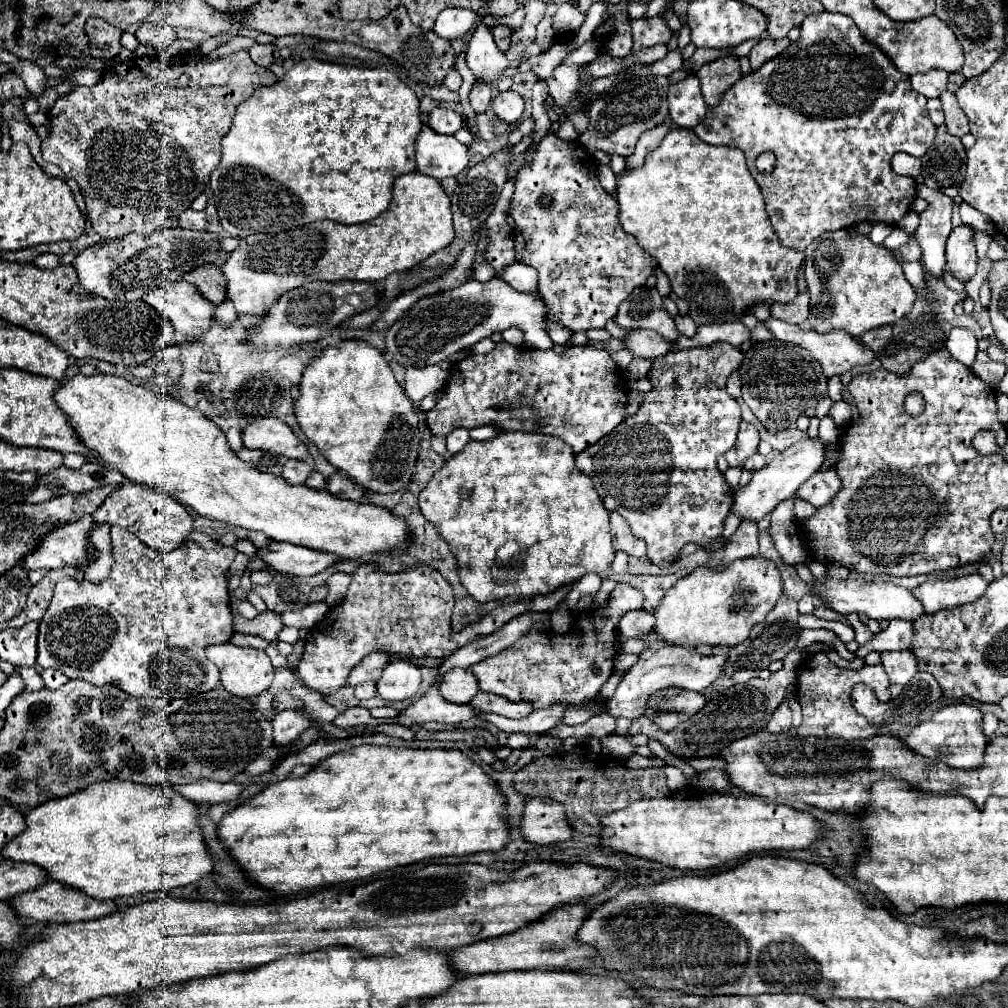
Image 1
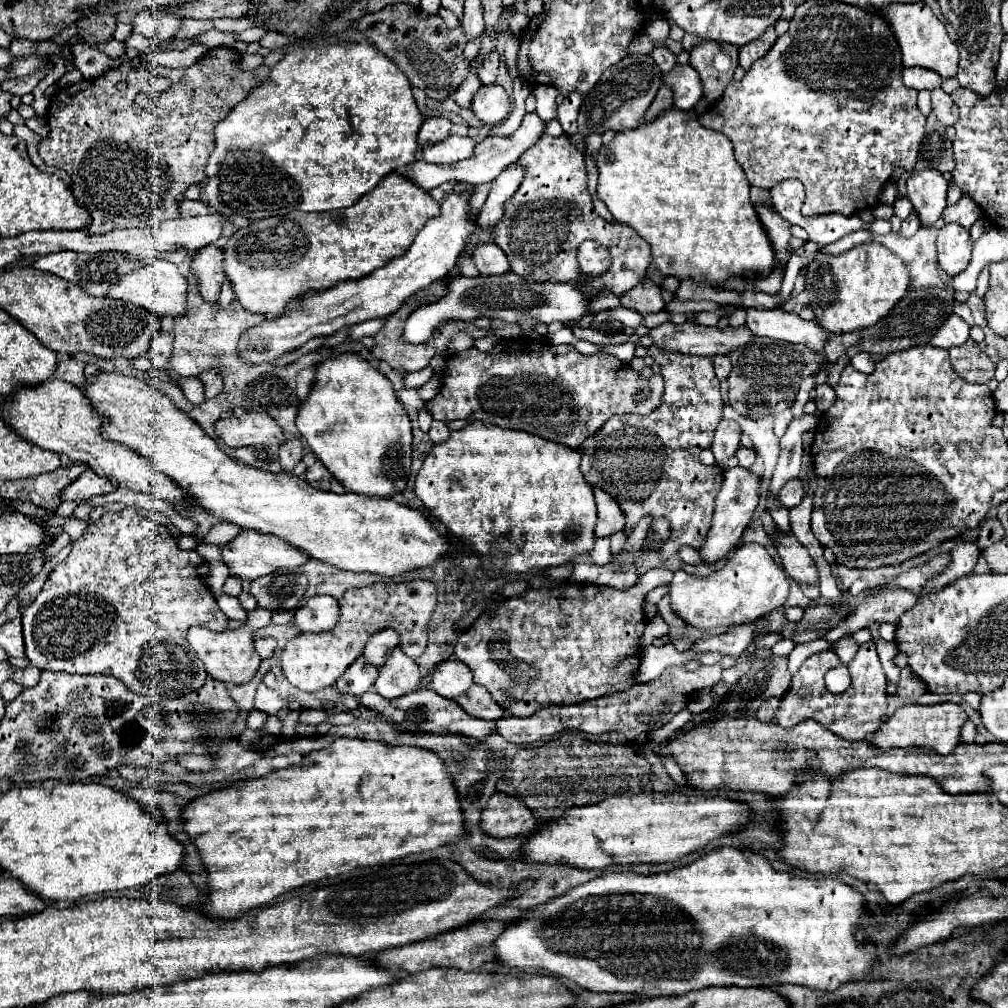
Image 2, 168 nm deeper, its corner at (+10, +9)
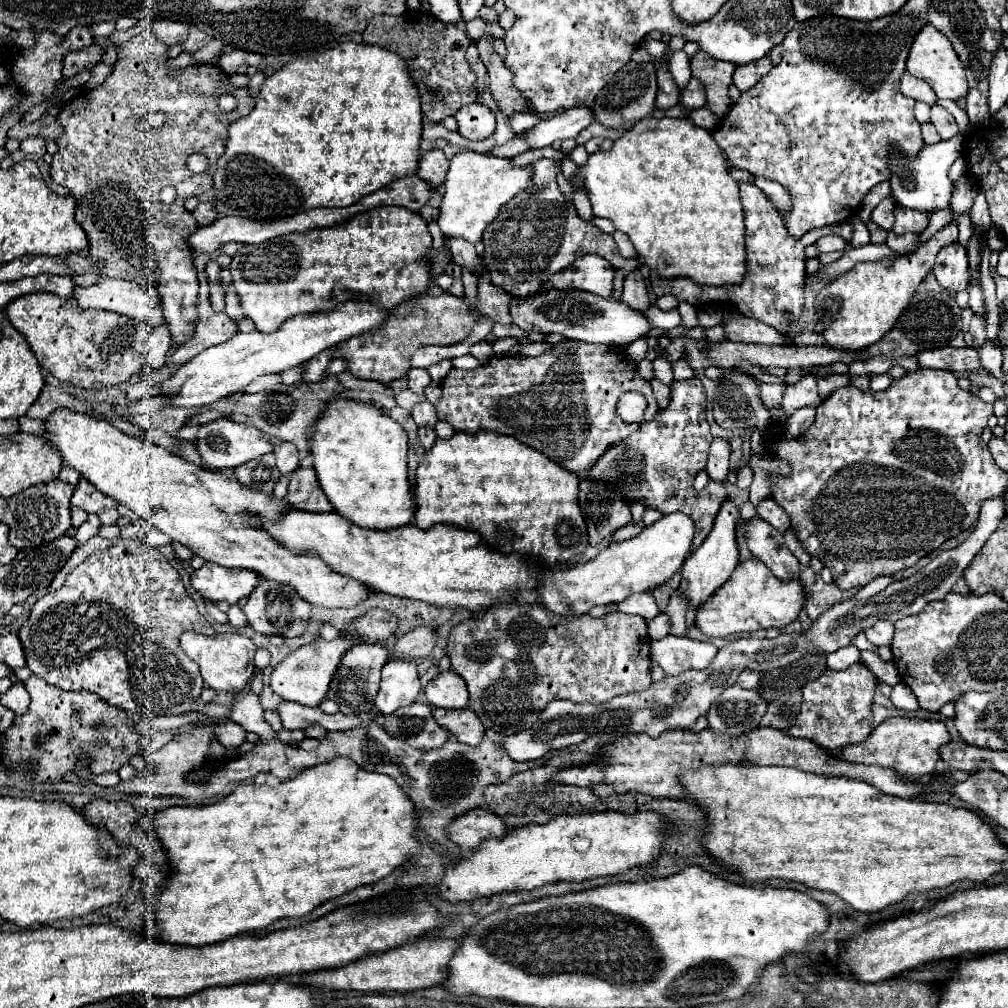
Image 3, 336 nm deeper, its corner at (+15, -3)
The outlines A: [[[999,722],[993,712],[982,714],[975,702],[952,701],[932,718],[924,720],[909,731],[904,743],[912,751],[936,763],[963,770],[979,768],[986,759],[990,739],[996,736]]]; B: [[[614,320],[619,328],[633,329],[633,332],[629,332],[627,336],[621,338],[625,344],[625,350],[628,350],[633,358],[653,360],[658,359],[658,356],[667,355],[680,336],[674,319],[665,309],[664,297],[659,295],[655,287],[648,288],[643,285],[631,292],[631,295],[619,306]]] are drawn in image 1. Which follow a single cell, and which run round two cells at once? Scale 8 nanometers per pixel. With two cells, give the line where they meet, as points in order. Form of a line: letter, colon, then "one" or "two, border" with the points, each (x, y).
A: two, border (983, 714), (982, 731), (990, 738)
B: two, border (633, 329), (646, 328), (657, 331), (671, 345)

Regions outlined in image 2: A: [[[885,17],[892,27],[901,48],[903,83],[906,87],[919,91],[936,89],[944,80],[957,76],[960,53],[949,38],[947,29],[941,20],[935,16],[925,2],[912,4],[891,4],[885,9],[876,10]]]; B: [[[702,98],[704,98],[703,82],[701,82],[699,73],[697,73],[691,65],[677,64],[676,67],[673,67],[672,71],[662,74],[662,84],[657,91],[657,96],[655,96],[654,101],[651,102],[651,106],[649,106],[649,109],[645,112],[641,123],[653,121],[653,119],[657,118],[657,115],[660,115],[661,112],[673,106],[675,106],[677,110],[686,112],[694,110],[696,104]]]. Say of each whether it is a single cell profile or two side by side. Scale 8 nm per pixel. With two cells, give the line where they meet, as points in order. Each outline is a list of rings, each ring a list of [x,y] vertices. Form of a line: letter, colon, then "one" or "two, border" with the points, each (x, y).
A: two, border (904, 67), (921, 66), (928, 68), (934, 70), (943, 80)
B: two, border (662, 83), (664, 82), (672, 91), (674, 105)

